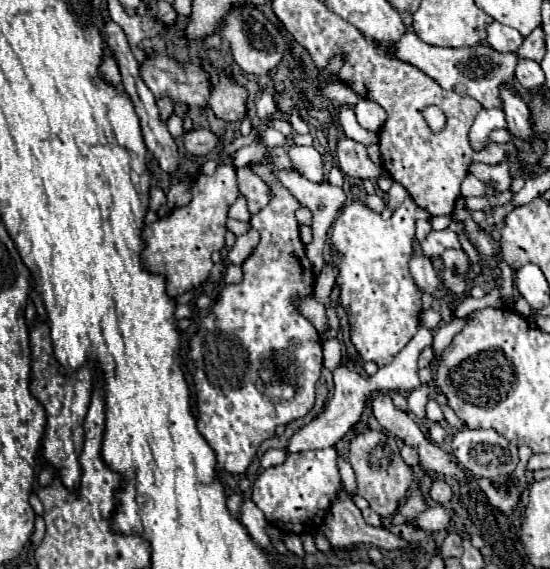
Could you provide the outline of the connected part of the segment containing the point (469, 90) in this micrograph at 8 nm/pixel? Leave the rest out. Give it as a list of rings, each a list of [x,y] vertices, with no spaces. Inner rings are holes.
[[[410,28],[400,42],[394,46],[394,56],[398,60],[410,62],[416,68],[420,68],[424,74],[432,76],[444,90],[455,90],[458,94],[478,100],[482,108],[502,108],[500,102],[500,86],[508,82],[508,86],[514,84],[514,68],[516,68],[516,54],[502,54],[496,52],[492,46],[480,44],[472,48],[438,48],[424,44],[414,30]]]

